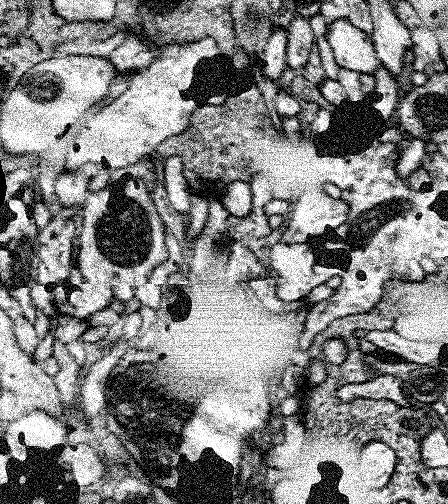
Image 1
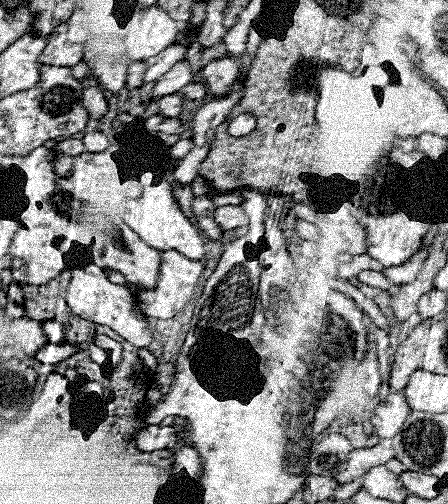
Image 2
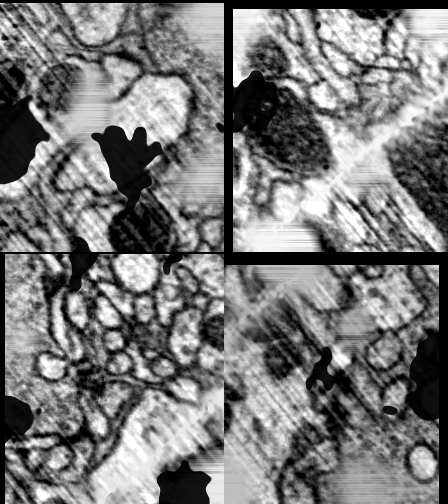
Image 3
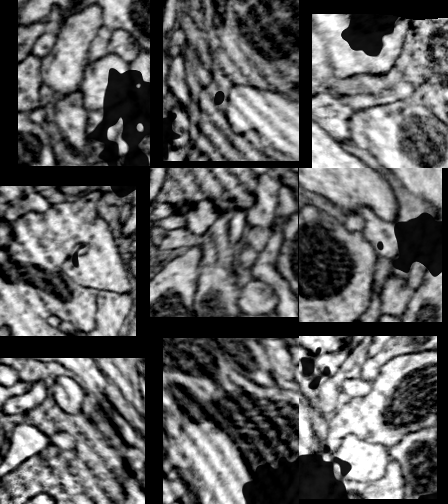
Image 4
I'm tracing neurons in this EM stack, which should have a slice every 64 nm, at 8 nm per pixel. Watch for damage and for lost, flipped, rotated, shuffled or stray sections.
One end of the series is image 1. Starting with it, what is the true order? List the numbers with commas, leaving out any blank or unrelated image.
1, 4, 2, 3

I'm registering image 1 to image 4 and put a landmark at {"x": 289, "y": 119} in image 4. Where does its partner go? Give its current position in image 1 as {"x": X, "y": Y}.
{"x": 159, "y": 86}

